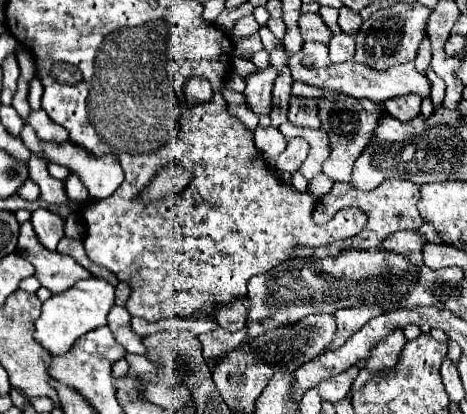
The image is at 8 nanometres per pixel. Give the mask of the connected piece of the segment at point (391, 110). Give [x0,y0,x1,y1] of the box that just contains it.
[384,94,422,122]

